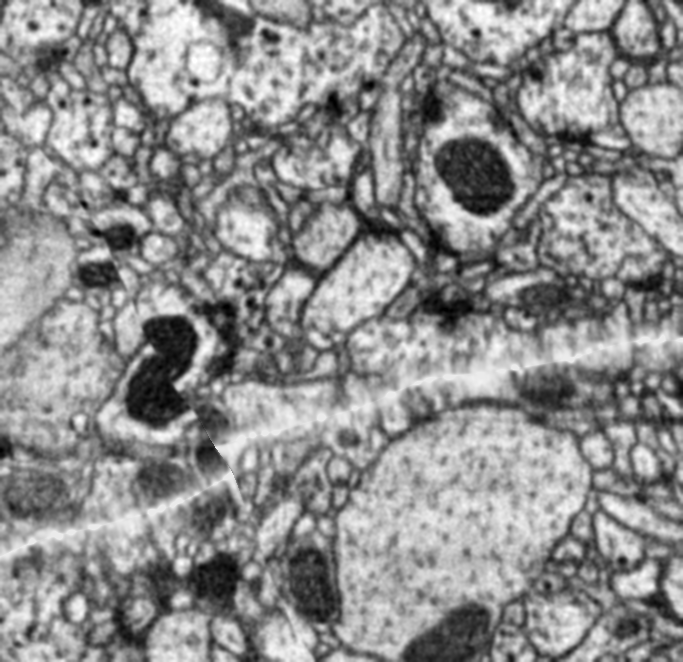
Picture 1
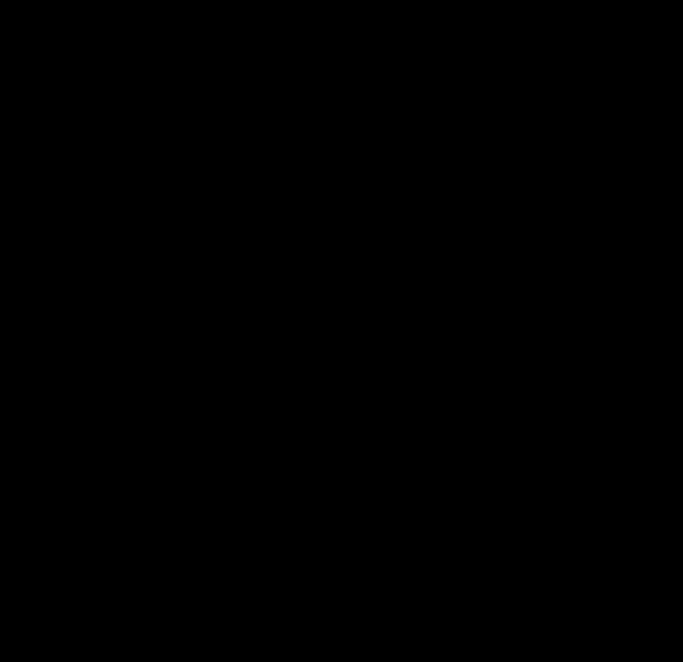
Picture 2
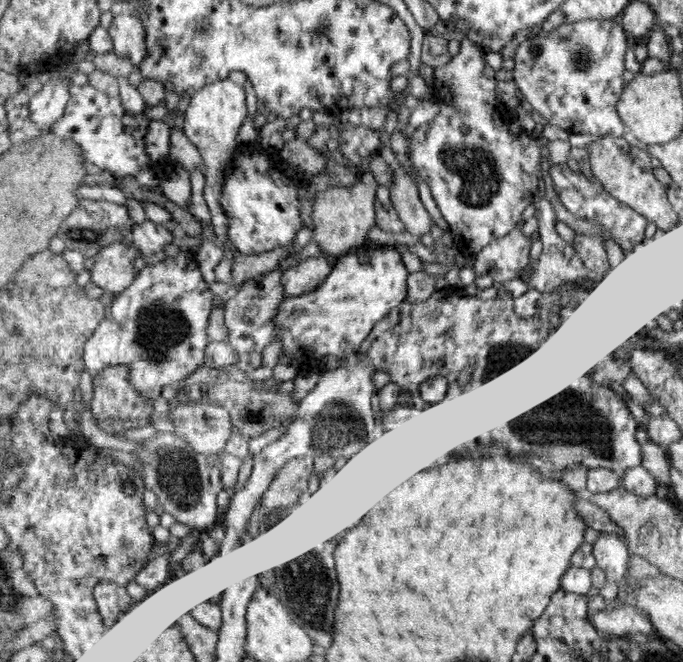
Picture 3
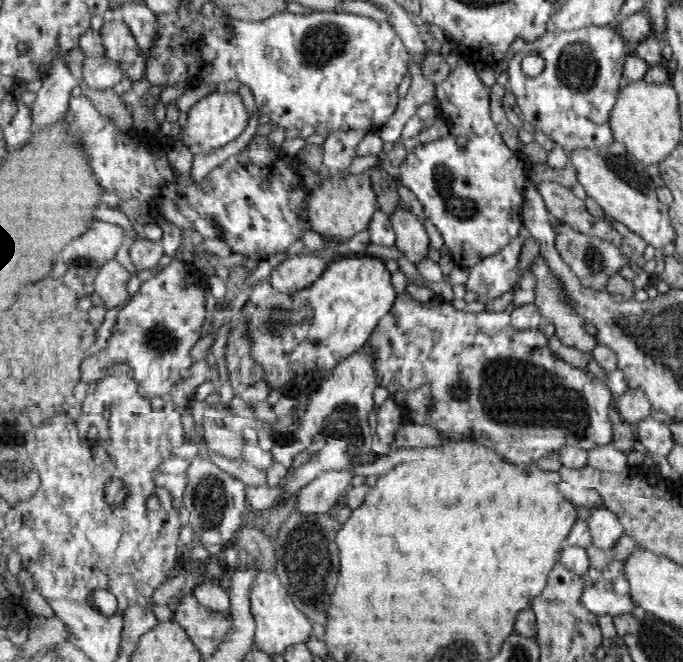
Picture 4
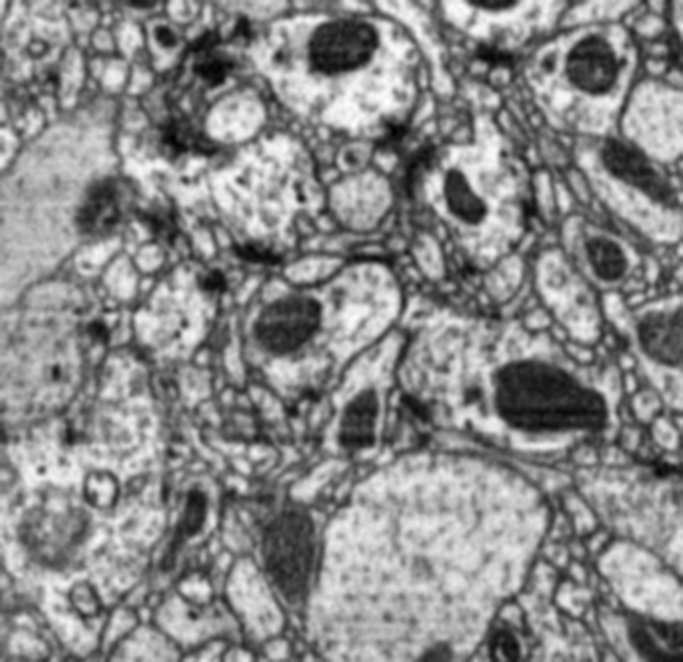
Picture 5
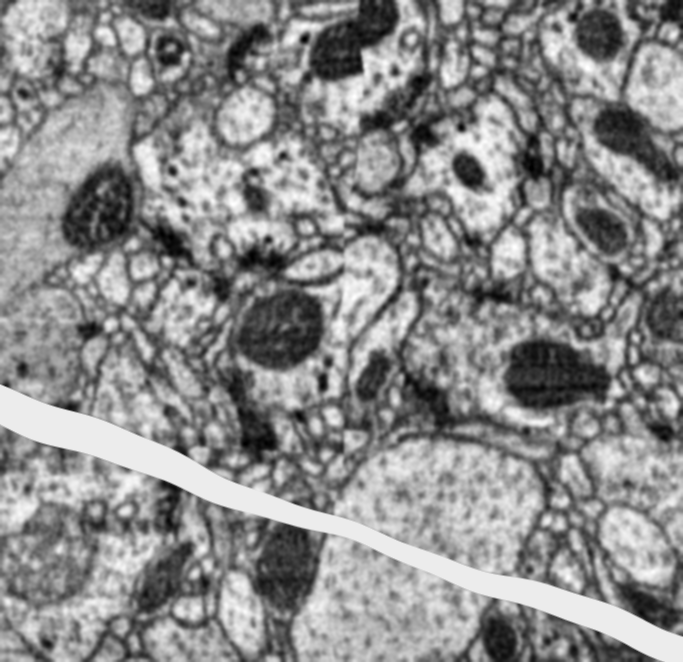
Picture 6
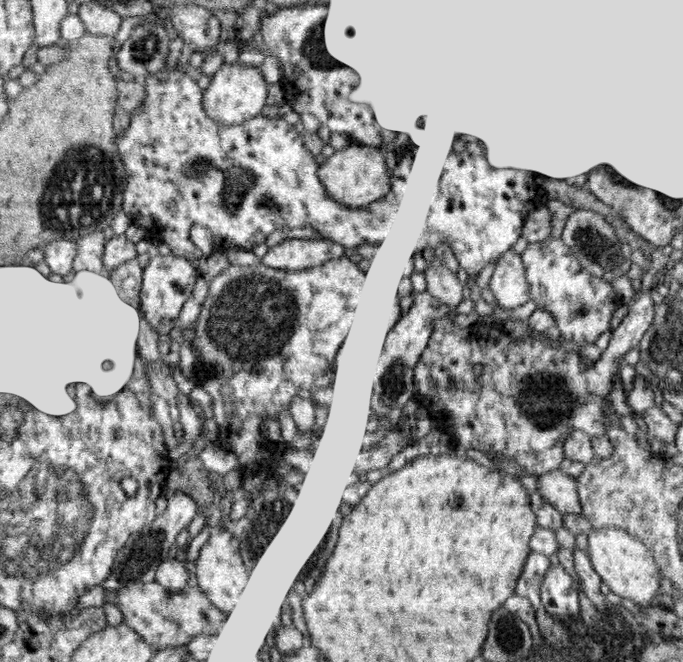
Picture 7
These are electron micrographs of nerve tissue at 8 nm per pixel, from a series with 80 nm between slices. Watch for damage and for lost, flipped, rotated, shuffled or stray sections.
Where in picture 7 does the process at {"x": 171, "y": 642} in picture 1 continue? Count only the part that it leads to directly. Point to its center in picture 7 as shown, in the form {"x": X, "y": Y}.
{"x": 110, "y": 658}

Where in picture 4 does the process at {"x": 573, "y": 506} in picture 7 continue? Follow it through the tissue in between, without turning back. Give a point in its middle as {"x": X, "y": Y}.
{"x": 606, "y": 527}

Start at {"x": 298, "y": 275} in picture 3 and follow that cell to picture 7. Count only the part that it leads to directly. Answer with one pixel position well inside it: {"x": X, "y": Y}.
{"x": 296, "y": 255}

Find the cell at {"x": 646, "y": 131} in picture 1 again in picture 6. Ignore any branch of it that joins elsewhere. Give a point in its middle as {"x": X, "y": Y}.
{"x": 662, "y": 85}

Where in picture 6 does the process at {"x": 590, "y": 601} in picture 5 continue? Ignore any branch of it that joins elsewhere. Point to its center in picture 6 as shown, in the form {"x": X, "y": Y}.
{"x": 566, "y": 571}

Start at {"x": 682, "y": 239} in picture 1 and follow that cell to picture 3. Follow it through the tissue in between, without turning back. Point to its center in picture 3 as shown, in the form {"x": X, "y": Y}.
{"x": 627, "y": 172}

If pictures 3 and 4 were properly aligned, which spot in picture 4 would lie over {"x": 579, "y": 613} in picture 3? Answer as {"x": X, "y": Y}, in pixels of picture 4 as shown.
{"x": 580, "y": 595}

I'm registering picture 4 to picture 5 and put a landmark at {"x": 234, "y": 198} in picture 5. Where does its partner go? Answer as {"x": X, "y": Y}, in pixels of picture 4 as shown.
{"x": 219, "y": 196}

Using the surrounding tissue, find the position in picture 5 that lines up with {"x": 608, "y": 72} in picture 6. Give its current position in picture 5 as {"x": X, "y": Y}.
{"x": 601, "y": 101}

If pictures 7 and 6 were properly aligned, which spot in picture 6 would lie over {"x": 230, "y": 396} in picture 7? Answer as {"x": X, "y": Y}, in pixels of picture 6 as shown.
{"x": 254, "y": 408}

